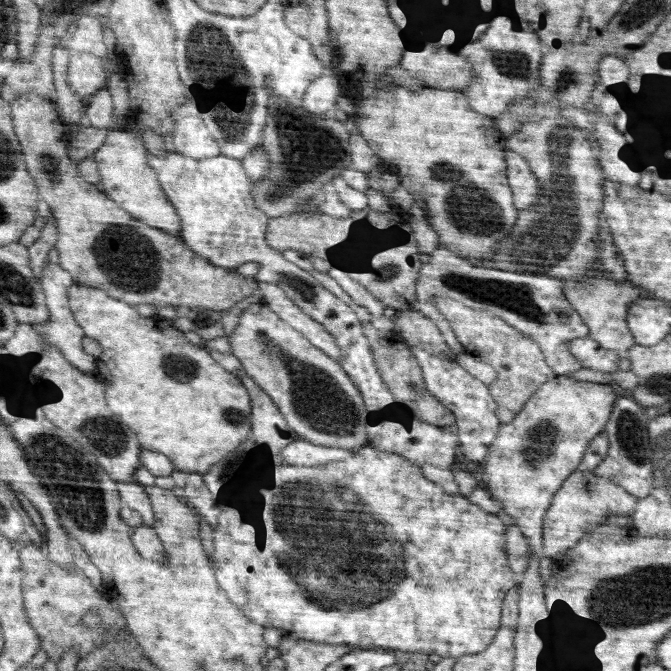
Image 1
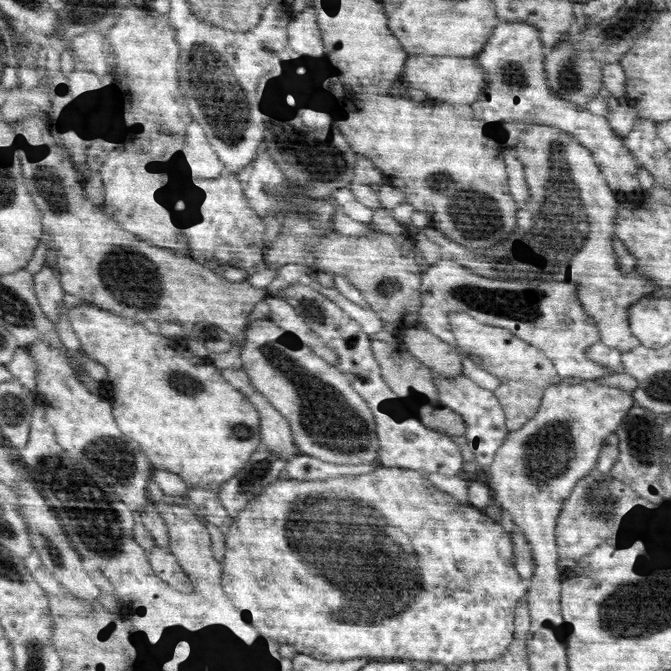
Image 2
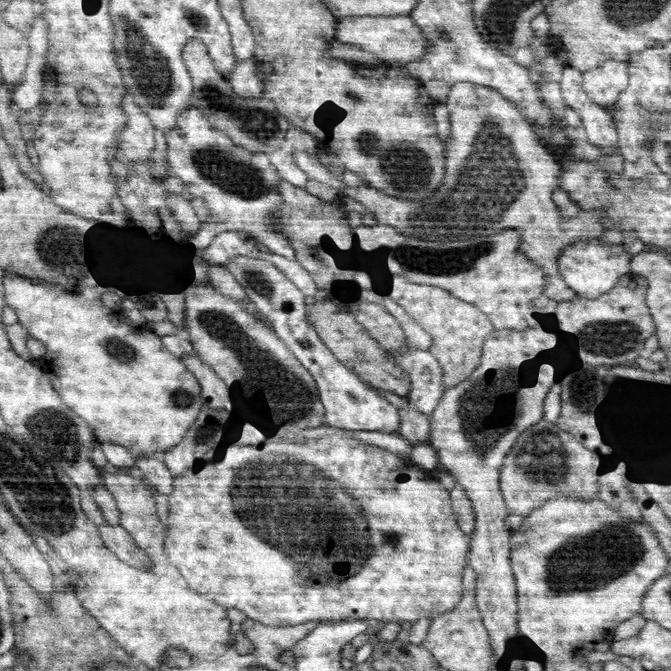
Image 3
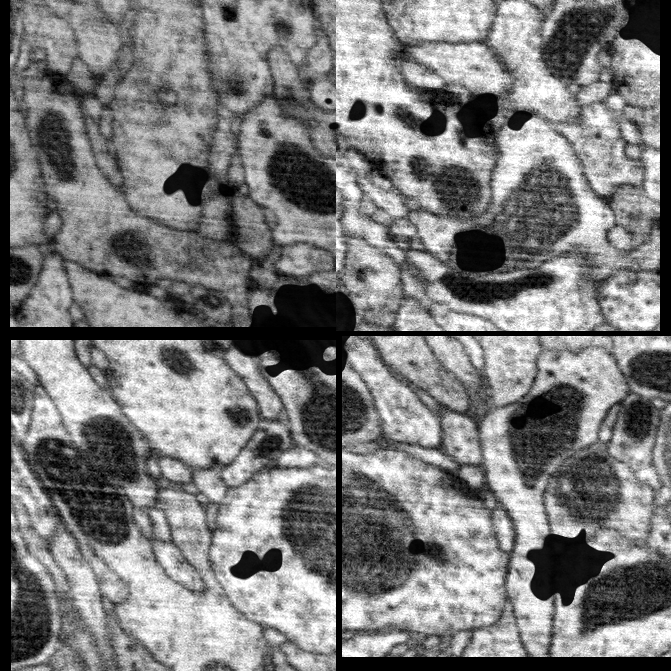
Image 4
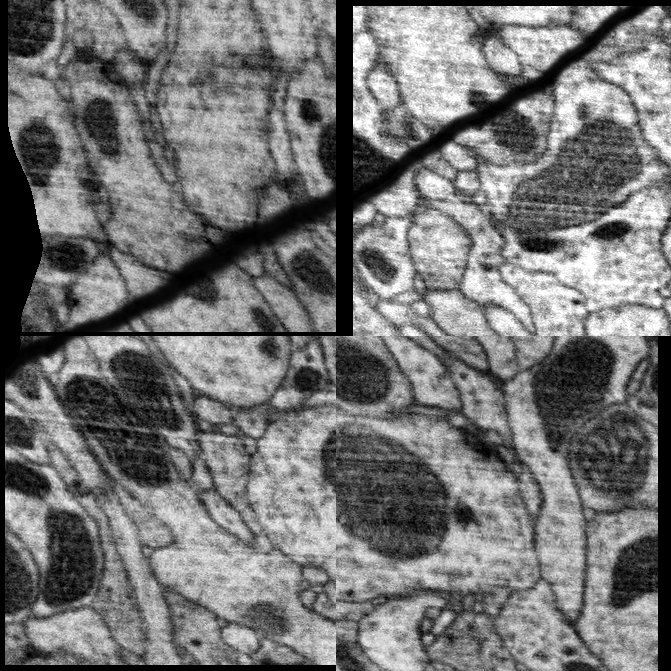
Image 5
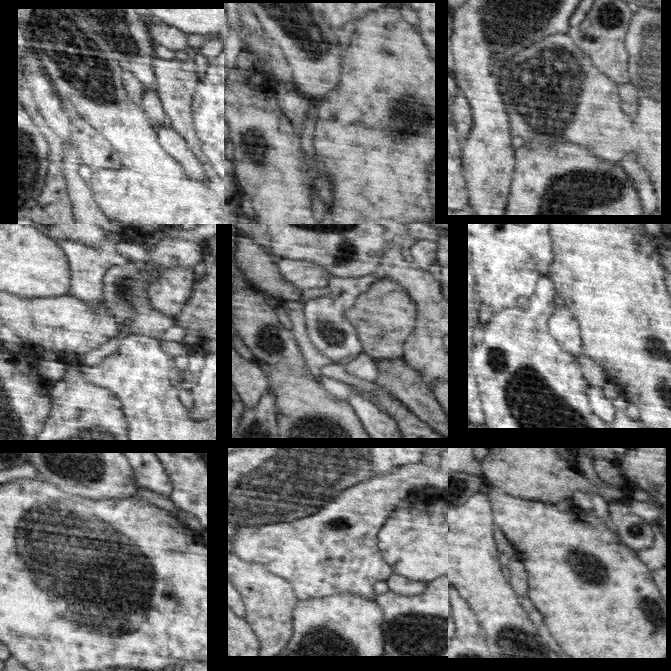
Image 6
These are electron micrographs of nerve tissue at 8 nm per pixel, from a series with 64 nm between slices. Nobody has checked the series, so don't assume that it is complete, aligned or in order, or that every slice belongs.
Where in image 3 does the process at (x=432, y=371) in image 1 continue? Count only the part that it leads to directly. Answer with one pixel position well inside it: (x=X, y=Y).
(x=428, y=387)

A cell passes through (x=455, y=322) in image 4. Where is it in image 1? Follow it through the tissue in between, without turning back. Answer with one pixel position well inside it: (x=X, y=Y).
(x=521, y=366)

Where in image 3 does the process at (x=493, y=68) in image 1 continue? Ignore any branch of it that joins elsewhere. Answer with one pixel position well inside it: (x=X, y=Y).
(x=458, y=54)

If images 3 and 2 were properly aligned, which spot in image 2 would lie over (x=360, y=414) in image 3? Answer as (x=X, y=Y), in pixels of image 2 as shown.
(x=417, y=453)

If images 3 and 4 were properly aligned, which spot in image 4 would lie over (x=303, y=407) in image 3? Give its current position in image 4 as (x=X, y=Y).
(x=356, y=416)

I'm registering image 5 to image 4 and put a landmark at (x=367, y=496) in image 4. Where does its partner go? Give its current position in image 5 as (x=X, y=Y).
(x=393, y=460)

